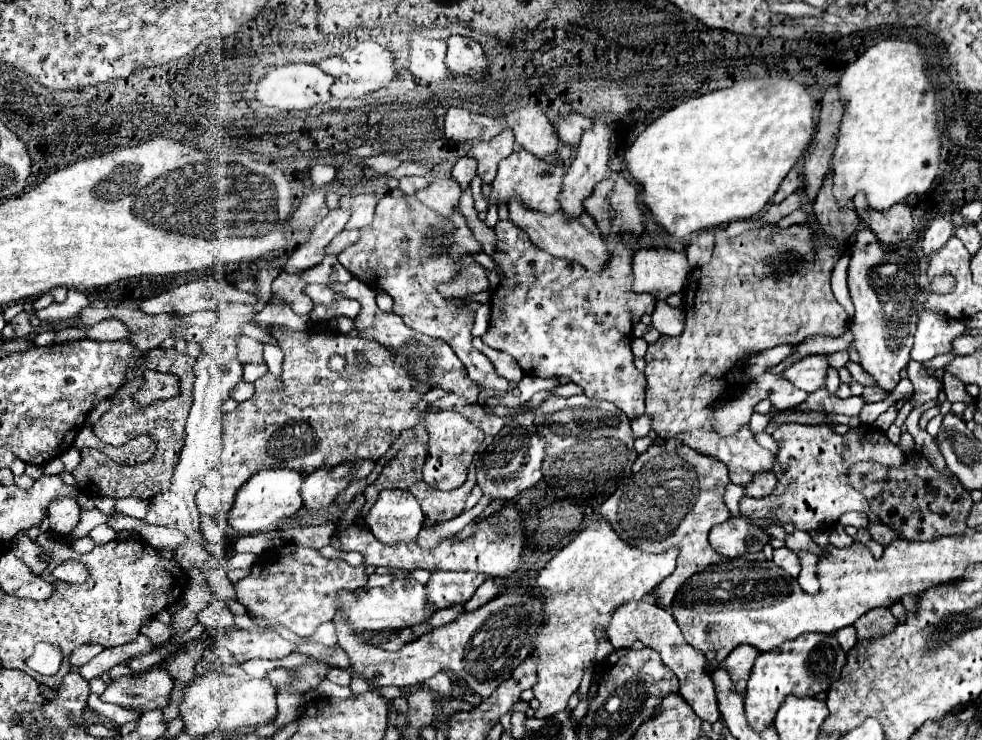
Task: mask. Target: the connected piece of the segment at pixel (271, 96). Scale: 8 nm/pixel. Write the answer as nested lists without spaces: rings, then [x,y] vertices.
[[[288,63],[288,65],[278,65],[272,67],[256,85],[256,101],[268,107],[292,111],[292,109],[310,109],[316,103],[326,103],[330,101],[330,89],[332,77],[320,71],[316,65],[310,63]]]

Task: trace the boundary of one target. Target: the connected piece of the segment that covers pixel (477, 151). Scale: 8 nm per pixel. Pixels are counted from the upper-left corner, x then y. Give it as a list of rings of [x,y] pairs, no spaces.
[[[506,129],[500,135],[496,135],[494,139],[490,139],[488,143],[478,141],[470,147],[468,153],[478,161],[478,175],[484,181],[492,183],[492,179],[496,177],[498,163],[512,153],[512,145],[514,145],[514,135],[510,129]]]

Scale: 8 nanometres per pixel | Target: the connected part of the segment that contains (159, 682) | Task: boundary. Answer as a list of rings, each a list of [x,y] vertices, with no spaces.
[[[154,667],[152,671],[112,679],[100,699],[122,705],[124,709],[146,713],[150,709],[164,709],[170,701],[172,687],[174,681],[168,677],[168,673],[162,667]]]

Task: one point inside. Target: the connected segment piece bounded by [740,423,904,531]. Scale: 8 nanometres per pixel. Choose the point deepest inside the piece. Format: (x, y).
(812, 466)

